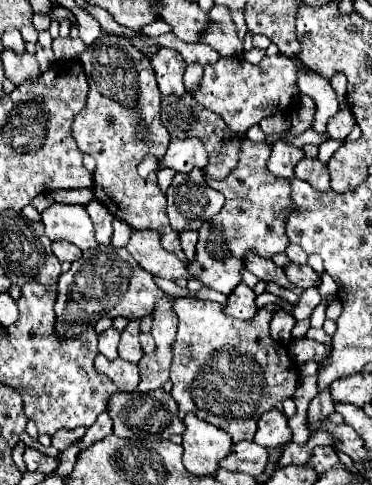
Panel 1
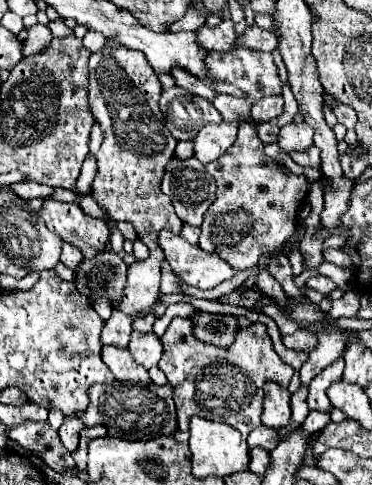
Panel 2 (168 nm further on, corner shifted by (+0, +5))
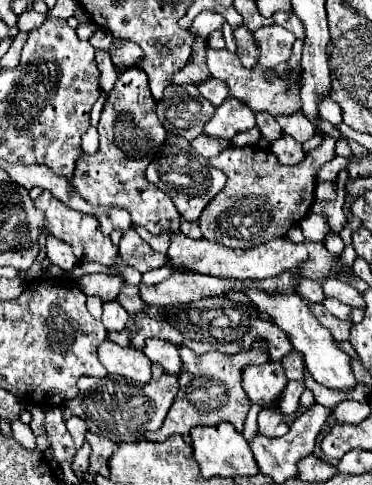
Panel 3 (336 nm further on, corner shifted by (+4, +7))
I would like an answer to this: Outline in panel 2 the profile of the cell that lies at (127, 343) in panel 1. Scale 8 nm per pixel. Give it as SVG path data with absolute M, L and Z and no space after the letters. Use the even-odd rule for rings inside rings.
M134 330L130 336L128 350L130 350L132 358L148 370L148 368L156 366L162 356L162 342L158 336L150 336L150 334L142 334L142 332Z

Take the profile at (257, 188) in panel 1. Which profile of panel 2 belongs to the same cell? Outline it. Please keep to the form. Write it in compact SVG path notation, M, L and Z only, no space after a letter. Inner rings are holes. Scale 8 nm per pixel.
M252 122L240 124L238 138L236 138L234 146L230 146L230 150L226 150L226 154L222 154L222 158L218 158L214 162L208 162L206 172L216 180L218 196L216 196L216 202L204 214L202 234L200 234L200 240L198 240L198 246L202 250L206 250L210 254L218 254L224 262L234 266L236 274L240 274L240 272L248 272L248 270L256 268L258 260L264 254L282 250L288 244L288 240L296 232L298 208L300 208L300 204L302 204L302 200L306 198L306 192L308 192L306 176L304 174L290 174L290 172L280 170L272 162L272 158L266 156Z

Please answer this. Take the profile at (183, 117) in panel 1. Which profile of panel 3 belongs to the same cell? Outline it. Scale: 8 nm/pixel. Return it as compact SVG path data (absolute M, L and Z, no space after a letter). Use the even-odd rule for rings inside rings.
M180 84L168 86L156 106L162 126L188 140L202 134L202 128L214 116L214 110L216 108L198 92L196 86Z

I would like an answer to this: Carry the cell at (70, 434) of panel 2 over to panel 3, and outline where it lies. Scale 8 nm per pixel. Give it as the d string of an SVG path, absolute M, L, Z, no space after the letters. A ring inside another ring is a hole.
M72 416L70 420L66 420L66 428L68 428L68 432L72 434L76 448L82 448L82 444L84 444L84 436L86 436L86 432L88 432L84 420L78 420L78 418Z

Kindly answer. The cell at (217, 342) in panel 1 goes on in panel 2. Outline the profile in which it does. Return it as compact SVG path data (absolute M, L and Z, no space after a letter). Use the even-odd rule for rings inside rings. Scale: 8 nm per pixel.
M174 318L160 340L164 354L158 366L174 388L180 430L188 430L192 416L200 416L230 424L246 438L250 430L260 426L264 384L276 382L278 386L288 386L294 374L294 368L274 352L266 324L252 324L250 330L238 330L236 340L228 348L220 348L194 338L190 318Z

